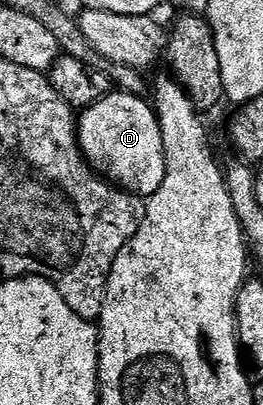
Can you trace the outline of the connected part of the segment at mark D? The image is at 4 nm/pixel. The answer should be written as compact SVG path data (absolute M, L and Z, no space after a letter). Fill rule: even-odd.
M111 91L101 96L94 104L89 105L78 117L78 136L80 151L84 160L103 180L127 191L135 193L141 199L152 196L158 187L162 187L162 179L166 175L164 148L162 147L162 131L156 118L156 110L151 104L147 105L144 97L135 97L133 93Z

